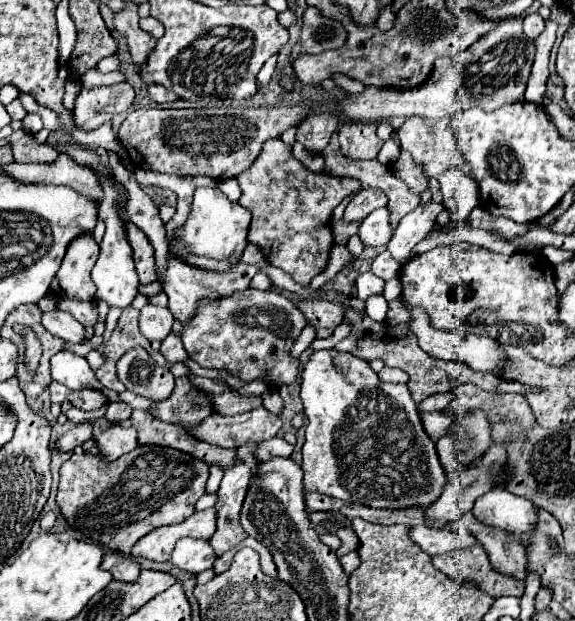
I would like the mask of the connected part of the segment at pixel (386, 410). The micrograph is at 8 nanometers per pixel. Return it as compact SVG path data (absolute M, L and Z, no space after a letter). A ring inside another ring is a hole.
M315 350L301 372L301 400L309 420L301 464L305 472L303 484L309 492L329 494L373 508L429 506L439 498L447 476L437 458L435 442L423 428L407 384L387 384L385 388L367 360L347 352Z

